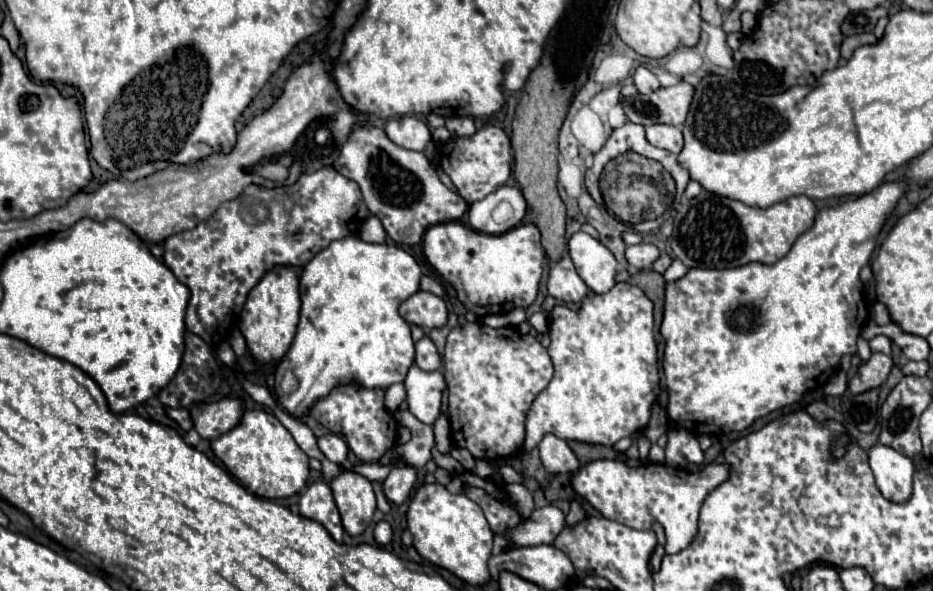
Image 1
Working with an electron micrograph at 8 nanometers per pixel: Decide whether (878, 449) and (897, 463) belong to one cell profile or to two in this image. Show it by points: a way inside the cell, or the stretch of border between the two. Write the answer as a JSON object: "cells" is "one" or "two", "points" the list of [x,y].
{"cells":"one","points":[[889,457]]}

